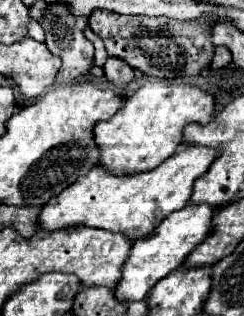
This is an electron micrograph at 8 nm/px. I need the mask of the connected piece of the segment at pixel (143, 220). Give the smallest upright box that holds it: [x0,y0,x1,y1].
[39,143,221,241]

